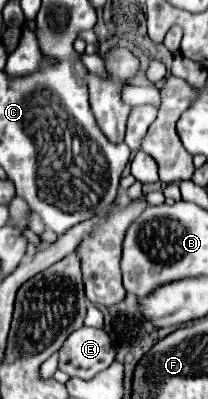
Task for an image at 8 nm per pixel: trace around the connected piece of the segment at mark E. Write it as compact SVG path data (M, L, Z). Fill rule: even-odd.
M80 327L60 349L60 371L70 377L92 379L96 373L112 365L116 349L104 329Z

